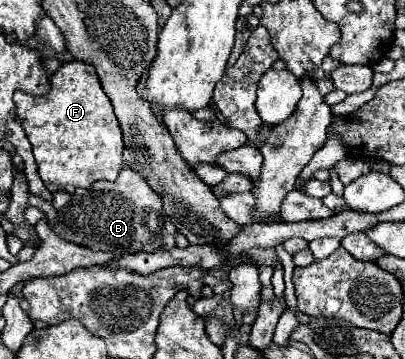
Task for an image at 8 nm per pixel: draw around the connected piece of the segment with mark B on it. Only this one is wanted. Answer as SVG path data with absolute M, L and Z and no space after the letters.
M125 167L113 183L97 181L91 185L91 189L77 189L71 201L61 209L61 215L57 213L53 231L65 241L113 255L169 251L175 247L177 237L177 227L163 213L161 197L137 171L129 167Z

